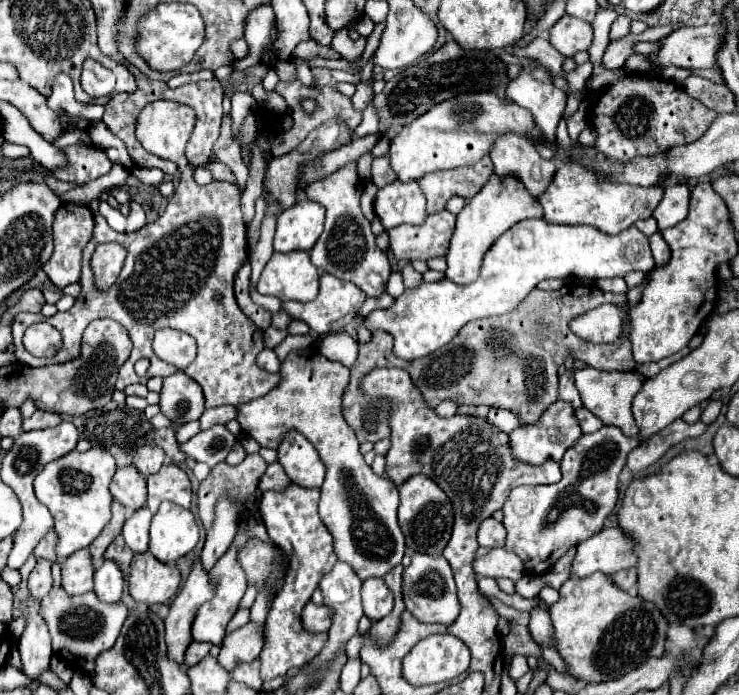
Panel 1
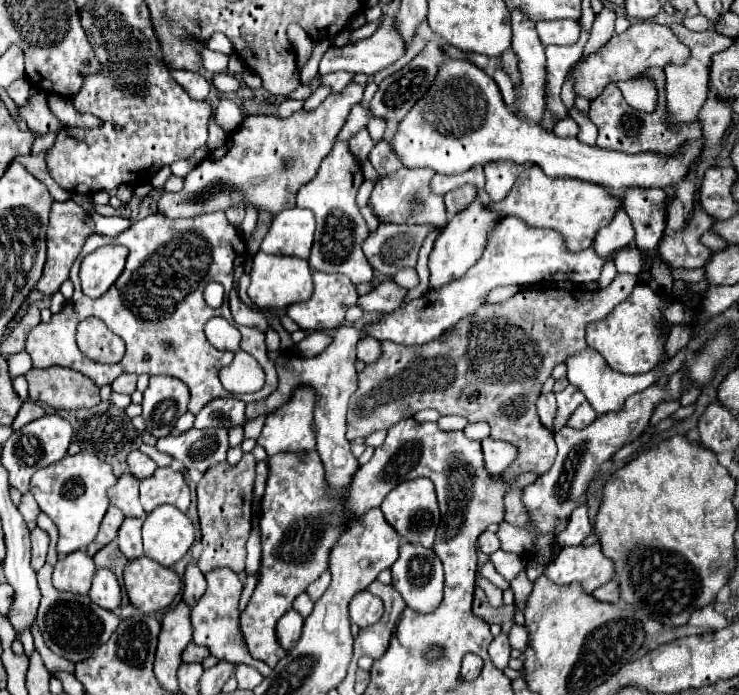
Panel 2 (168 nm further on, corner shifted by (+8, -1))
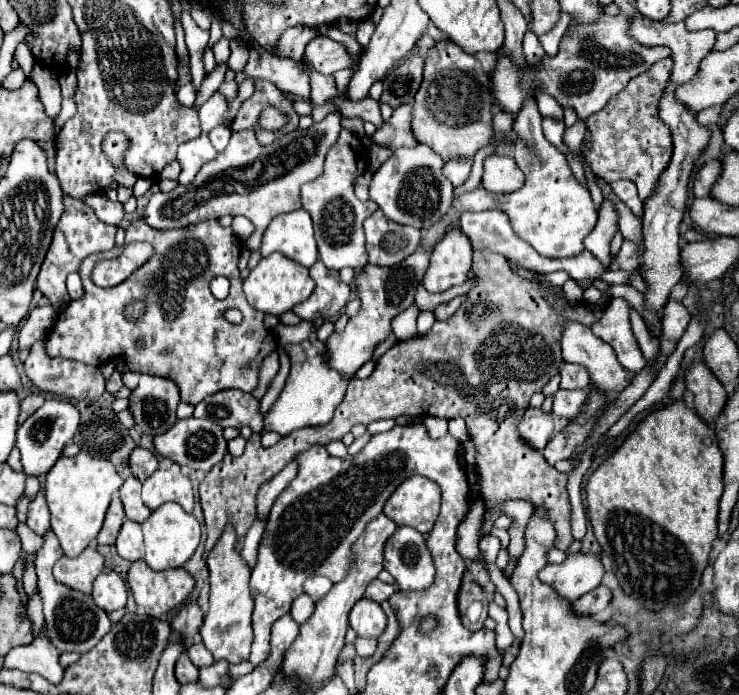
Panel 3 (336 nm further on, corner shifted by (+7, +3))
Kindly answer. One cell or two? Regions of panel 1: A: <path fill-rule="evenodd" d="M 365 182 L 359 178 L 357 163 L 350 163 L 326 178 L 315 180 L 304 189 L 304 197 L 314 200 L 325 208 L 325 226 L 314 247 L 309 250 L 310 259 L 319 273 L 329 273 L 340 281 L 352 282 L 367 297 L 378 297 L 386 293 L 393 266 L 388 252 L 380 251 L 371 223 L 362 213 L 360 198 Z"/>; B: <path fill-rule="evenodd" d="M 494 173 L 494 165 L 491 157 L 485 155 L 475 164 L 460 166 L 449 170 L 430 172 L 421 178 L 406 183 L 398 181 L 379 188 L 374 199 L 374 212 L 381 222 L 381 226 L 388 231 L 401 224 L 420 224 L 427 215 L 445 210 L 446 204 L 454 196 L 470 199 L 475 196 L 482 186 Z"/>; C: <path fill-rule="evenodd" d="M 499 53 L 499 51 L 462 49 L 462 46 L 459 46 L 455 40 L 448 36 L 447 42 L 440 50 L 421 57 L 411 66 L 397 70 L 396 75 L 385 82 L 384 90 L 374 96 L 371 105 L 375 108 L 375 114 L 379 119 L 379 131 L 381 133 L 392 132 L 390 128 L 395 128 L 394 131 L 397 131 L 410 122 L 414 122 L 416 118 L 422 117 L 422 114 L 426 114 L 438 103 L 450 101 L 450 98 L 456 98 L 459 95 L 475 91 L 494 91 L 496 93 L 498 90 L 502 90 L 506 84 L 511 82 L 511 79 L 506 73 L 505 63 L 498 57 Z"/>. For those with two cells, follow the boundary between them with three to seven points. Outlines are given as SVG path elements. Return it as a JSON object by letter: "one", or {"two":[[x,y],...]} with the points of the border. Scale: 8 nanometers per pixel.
{"A":"one","B":{"two":[[418,181],[417,184],[425,197],[424,208],[427,214]]},"C":"one"}

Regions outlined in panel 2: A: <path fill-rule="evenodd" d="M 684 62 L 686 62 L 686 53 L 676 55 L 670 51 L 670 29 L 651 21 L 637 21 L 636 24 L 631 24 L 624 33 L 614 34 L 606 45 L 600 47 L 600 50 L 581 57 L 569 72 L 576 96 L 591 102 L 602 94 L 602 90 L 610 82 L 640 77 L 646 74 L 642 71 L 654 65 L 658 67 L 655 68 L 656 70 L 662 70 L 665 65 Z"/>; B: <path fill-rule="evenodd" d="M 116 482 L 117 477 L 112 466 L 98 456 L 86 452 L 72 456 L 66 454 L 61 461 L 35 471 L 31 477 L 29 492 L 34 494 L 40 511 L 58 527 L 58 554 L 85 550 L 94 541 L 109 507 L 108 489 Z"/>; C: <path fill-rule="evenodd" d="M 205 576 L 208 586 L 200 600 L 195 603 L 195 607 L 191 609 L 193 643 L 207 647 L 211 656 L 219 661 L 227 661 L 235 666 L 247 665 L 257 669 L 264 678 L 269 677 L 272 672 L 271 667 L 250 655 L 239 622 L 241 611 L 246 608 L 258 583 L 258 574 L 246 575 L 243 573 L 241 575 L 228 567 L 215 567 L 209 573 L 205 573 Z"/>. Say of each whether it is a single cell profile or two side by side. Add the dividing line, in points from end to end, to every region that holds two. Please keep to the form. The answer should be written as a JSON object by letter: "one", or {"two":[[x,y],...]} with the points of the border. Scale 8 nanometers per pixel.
{"A":"one","B":"one","C":{"two":[[242,575],[242,589],[238,604],[240,612]]}}

